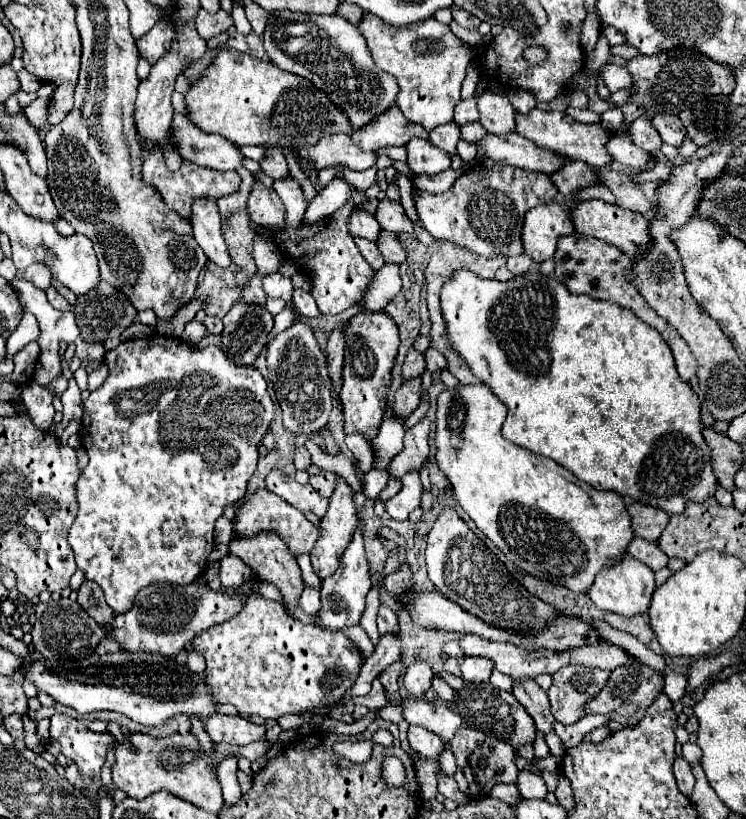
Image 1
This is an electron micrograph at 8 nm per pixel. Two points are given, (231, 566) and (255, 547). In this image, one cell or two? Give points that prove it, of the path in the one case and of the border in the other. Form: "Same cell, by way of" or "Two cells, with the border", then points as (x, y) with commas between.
Two cells, with the border (229, 554), (235, 554), (237, 557), (239, 557), (239, 559), (242, 559), (249, 567), (251, 567), (257, 579)

